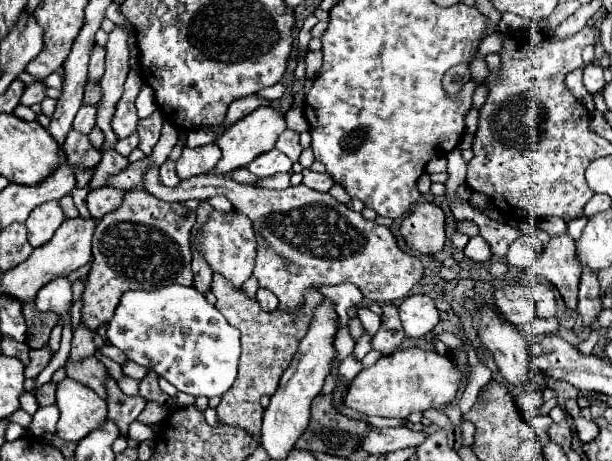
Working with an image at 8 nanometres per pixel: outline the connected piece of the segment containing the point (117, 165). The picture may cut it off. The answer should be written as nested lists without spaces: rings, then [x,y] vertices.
[[[107,150],[107,152],[103,152],[103,158],[101,158],[99,166],[95,168],[93,180],[89,182],[89,190],[107,186],[107,178],[113,176],[113,174],[123,172],[123,168],[127,166],[127,162],[129,162],[129,160],[127,160],[125,156],[121,156],[119,152],[115,152],[115,150]]]

